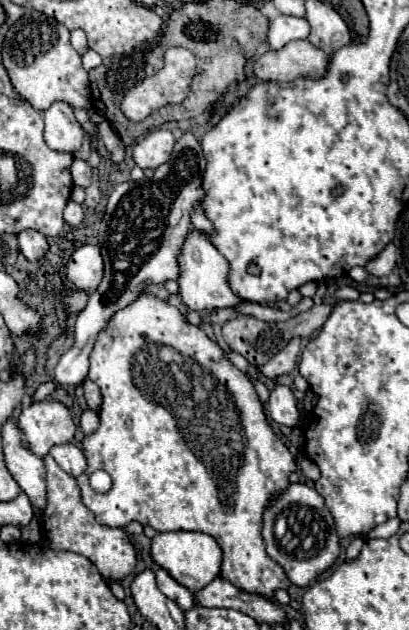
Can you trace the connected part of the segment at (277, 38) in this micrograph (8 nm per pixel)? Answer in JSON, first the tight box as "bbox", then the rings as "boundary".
{"bbox":[267,16,309,50],"boundary":[[[277,16],[269,20],[269,30],[267,30],[267,44],[271,50],[283,48],[285,44],[293,40],[303,40],[309,36],[309,24],[305,18],[295,18],[295,16]]]}

